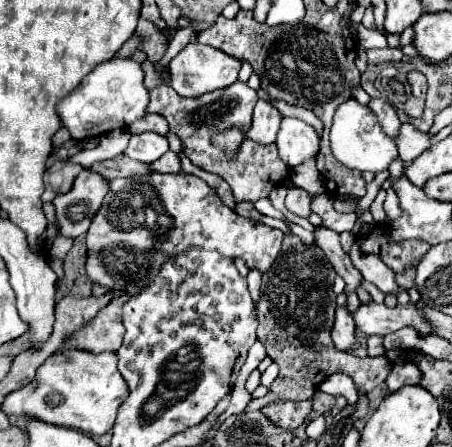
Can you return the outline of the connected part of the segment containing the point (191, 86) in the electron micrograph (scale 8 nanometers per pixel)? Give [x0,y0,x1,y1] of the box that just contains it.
[169,42,241,96]

